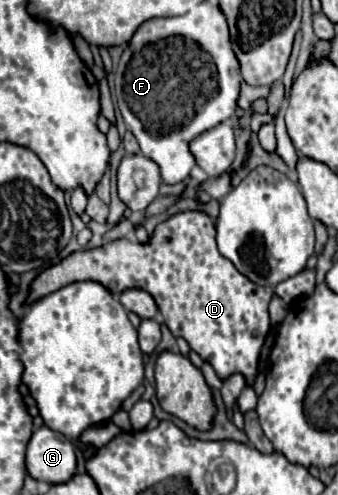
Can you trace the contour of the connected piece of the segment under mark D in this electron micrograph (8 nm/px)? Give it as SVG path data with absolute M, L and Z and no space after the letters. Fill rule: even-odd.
M183 212L169 218L155 228L155 234L147 244L115 240L101 248L71 254L37 276L27 304L81 280L99 282L111 294L121 294L129 288L149 292L171 334L185 338L191 350L209 362L221 380L241 372L247 378L247 384L253 384L259 352L269 332L267 306L273 290L253 284L219 254L215 224L205 212Z

